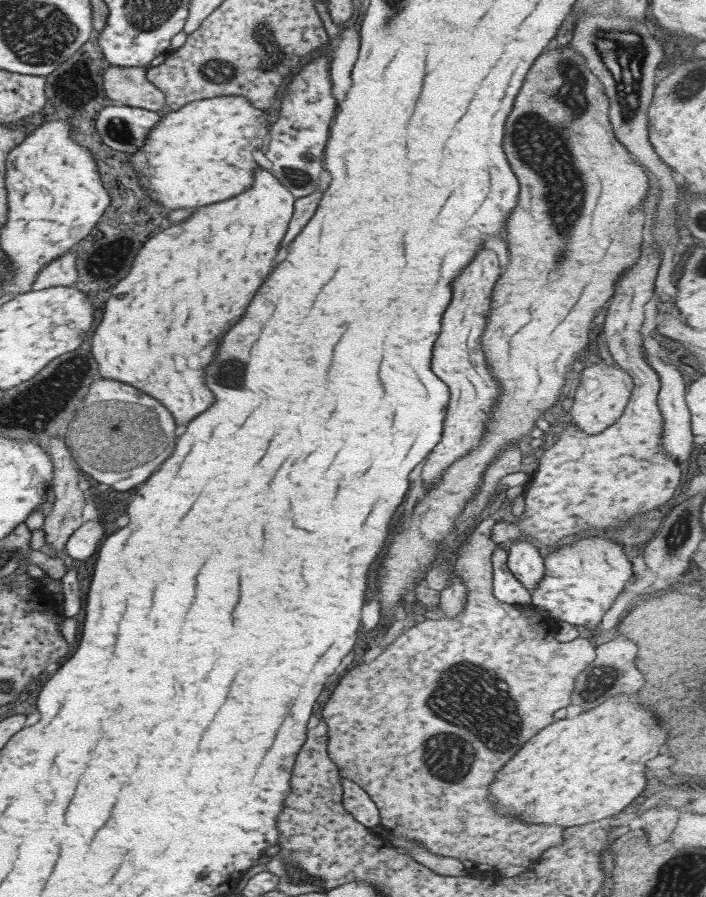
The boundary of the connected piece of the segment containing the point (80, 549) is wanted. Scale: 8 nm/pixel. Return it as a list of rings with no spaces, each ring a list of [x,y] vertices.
[[[99,516],[93,520],[83,522],[79,528],[76,528],[66,540],[64,548],[72,561],[86,560],[97,548],[97,542],[101,540],[103,534],[103,521]]]

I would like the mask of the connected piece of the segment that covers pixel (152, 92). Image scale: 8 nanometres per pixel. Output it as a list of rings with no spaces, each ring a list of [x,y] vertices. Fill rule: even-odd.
[[[107,65],[103,71],[103,89],[113,103],[146,109],[163,110],[165,98],[161,91],[146,80],[143,67]]]

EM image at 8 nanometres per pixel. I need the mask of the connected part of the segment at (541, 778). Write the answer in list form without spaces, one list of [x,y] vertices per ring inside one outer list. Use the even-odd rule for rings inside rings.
[[[617,694],[583,714],[553,721],[524,742],[495,773],[489,784],[488,801],[499,814],[508,814],[522,819],[522,822],[554,824],[565,829],[615,816],[621,811],[631,810],[631,800],[635,800],[645,788],[643,766],[649,758],[657,756],[663,740],[665,730],[657,726],[653,714],[639,708],[639,704],[633,704],[627,696]]]

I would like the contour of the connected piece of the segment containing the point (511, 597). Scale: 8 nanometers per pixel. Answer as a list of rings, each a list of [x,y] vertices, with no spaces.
[[[495,547],[491,557],[491,567],[493,567],[491,594],[493,598],[510,605],[529,605],[530,596],[527,590],[507,569],[505,551],[501,547]]]

